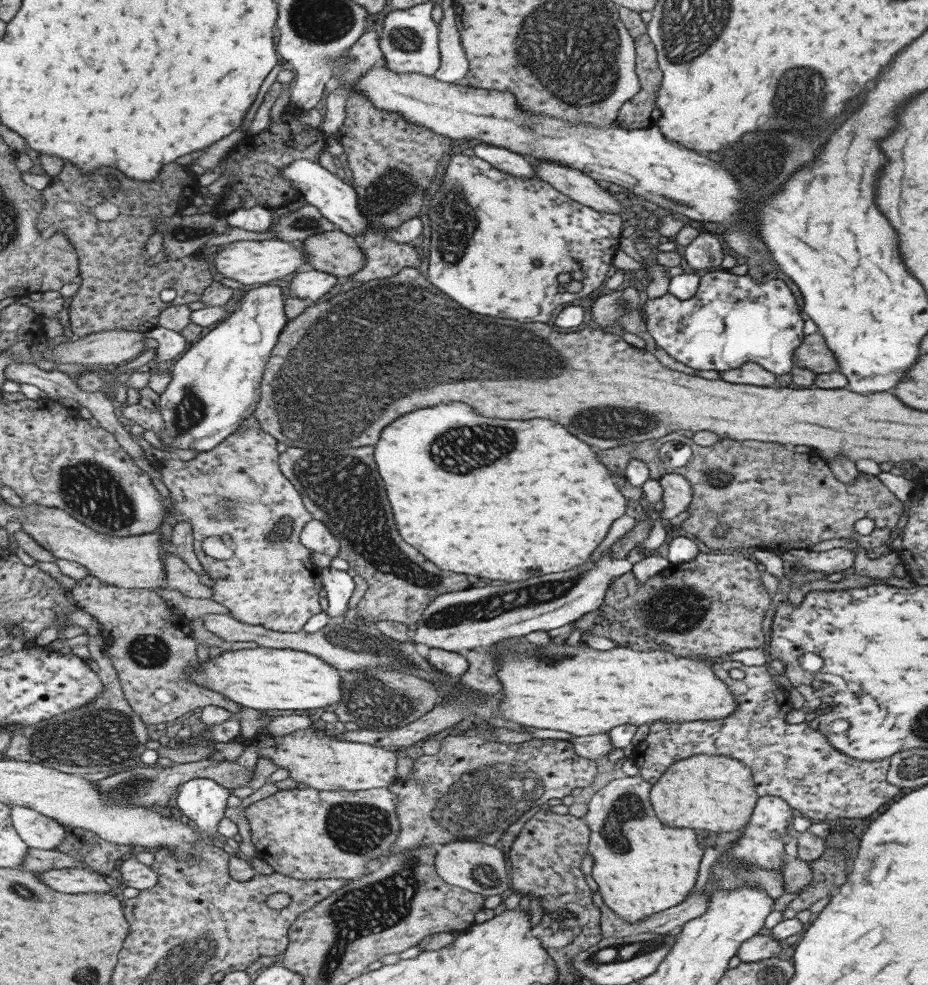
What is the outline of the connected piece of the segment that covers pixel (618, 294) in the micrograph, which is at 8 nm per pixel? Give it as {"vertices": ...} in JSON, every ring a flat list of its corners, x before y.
{"vertices":[[627,286,623,290,616,290,610,294,595,294,591,305,591,322,600,328,619,326,624,332,635,334,645,342,644,348,649,351,663,366,682,372,683,374,695,375,695,370,681,364,671,358,651,338,645,326,645,318,641,307,643,302,639,300,639,293,635,288]]}

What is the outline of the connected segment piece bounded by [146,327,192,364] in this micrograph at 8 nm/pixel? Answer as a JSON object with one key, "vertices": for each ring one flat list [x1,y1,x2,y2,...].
{"vertices":[[157,327,146,334,147,337,158,341,155,354,151,359,155,364,173,362,179,354,183,354,192,345,181,333,167,328]]}

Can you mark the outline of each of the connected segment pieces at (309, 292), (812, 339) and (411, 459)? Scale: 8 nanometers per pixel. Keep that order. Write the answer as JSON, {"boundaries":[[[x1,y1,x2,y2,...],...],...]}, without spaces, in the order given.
{"boundaries":[[[309,268,299,270,291,282,286,285,286,289,293,291,297,298,319,301,319,298,331,292,333,286,339,282,340,279,334,275]],[[820,334,804,335,794,350,795,365,814,373,838,371,833,353,826,347]],[[449,402,439,404,433,408,421,408,411,414,405,414,401,420,395,420,382,432,380,442,376,444,376,461,380,475,389,492,389,500,393,504,397,526,401,536,407,544,413,544,417,552,421,552,429,562,437,564,441,570,459,572,459,574,471,574,479,578,489,580,507,580,517,582,525,580,529,576,543,576,551,572,561,572,567,568,573,568,589,558,589,554,597,548,597,544,607,534,613,520,617,520,625,510,625,500,619,494,619,490,613,486,609,472,603,464,595,460,595,454,589,450,587,444,573,438,569,432,565,432,559,424,543,418,531,418,531,420,493,420,493,418,481,418,471,412,465,404]]]}

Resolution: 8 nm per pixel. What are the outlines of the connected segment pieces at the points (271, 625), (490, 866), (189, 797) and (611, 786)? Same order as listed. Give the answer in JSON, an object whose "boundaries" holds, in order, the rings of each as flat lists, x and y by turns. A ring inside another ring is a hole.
{"boundaries":[[[251,416,247,420,244,420,243,424,232,435,229,435,220,445,212,448,208,451,203,451,202,454,197,454,195,458,190,460,181,460,178,457,173,457,167,462,161,464,159,470,163,474,162,480,167,485,167,488,171,492,170,495,170,512,174,514,174,518,178,522,188,521,192,525,192,532,194,536,193,547,195,554,204,569,204,572,214,580,212,589,214,590,212,599,219,604,222,604,231,612,231,614,242,623,262,626,268,629,273,629,279,632,299,632,307,622,309,618,313,618,315,614,321,612,321,595,320,592,324,590,324,581,322,580,322,569,317,567,312,557,312,550,307,548,301,542,301,534,303,534,305,525,309,524,314,518,308,508,305,506,304,497,296,489,296,485,284,475,284,472,280,469,280,453,277,450,278,440,272,434,265,432,265,429,261,426,260,420,257,417],[211,536,219,536,221,539,225,539,233,545,235,554,233,558,229,560,217,560,212,556,209,556,203,548,203,543,207,538]],[[455,840,442,844,436,851,435,870,437,876,447,884,483,897,503,895,511,888,509,876,505,872,503,854,496,847,482,842]],[[207,777,191,779,180,787,176,805,203,835,219,836,217,828,225,818,227,800,232,795,229,789]],[[640,777,613,779,591,796,583,817,589,829,586,852,593,861,590,876,597,884,603,904,627,924,679,904,695,886,702,855,691,830,665,828,660,823,649,801,650,788,651,785]]]}

